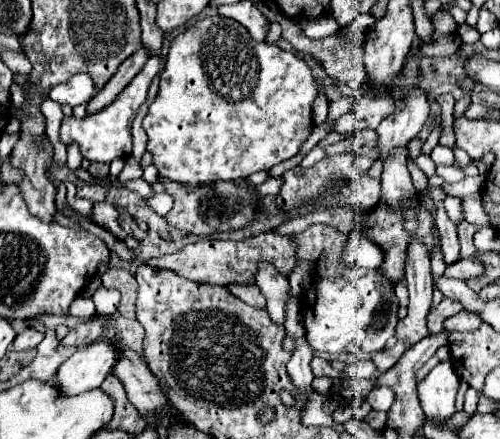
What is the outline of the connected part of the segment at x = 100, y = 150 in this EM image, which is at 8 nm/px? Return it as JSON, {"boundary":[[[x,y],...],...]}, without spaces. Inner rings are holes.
{"boundary":[[[151,55],[149,61],[143,65],[141,73],[127,85],[127,89],[123,93],[119,93],[119,97],[109,107],[105,107],[103,111],[99,111],[99,113],[95,113],[91,117],[85,117],[85,119],[75,119],[75,117],[63,119],[61,131],[59,131],[61,133],[61,141],[65,145],[69,141],[79,143],[81,155],[87,161],[105,161],[105,163],[111,163],[117,157],[129,157],[131,155],[131,123],[133,123],[133,119],[137,115],[139,105],[147,97],[151,81],[159,73],[161,73],[161,55]]]}

